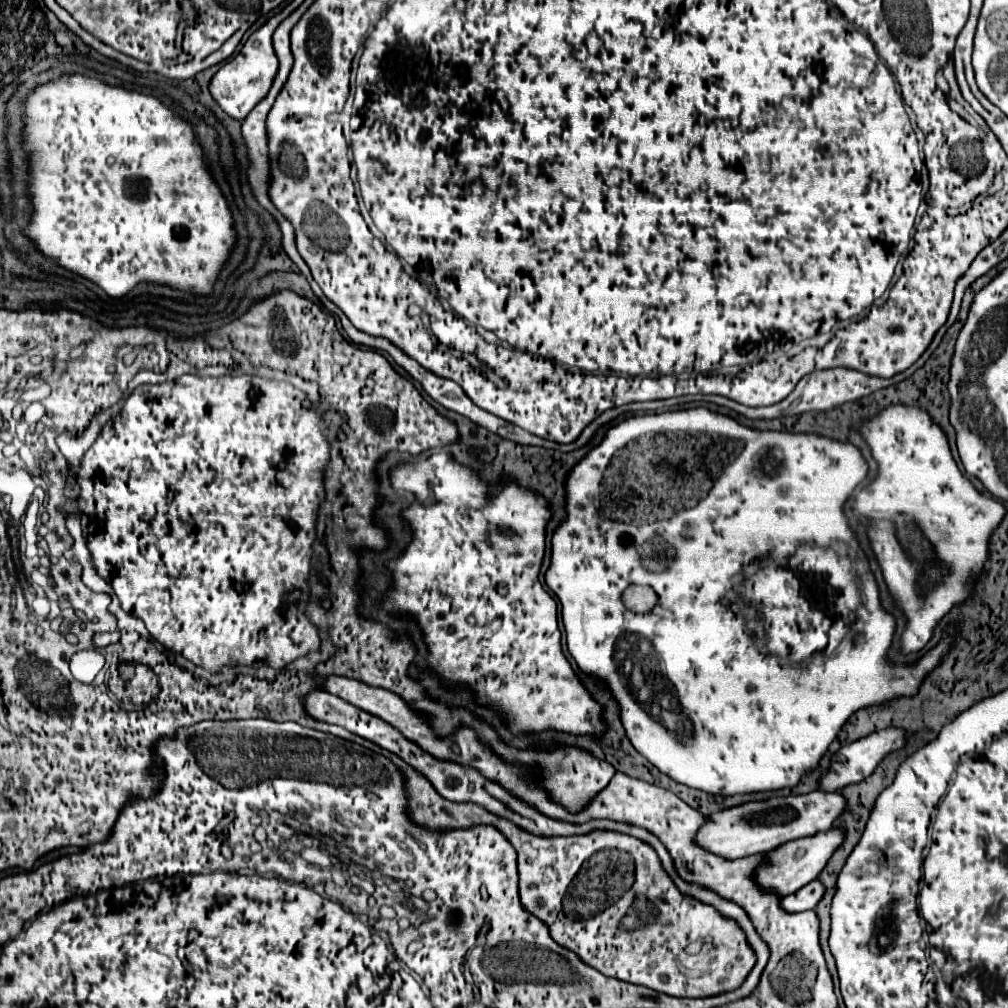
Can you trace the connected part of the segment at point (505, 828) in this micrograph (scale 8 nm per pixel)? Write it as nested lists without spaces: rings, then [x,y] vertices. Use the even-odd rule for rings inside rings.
[[[418,778],[418,784],[406,786],[406,798],[406,812],[410,820],[422,828],[444,832],[484,824],[500,830],[518,854],[518,896],[522,900],[522,908],[548,926],[554,942],[572,950],[584,964],[604,976],[646,986],[668,996],[704,998],[738,988],[756,962],[744,932],[732,920],[722,918],[712,906],[682,896],[662,870],[652,846],[646,846],[636,838],[602,830],[570,838],[534,838],[516,828],[512,822],[482,810],[482,806],[444,800],[424,778]],[[604,848],[618,848],[632,854],[634,884],[608,910],[588,920],[572,920],[562,910],[564,892],[578,874],[580,866],[594,852]],[[698,938],[706,940],[702,950],[694,956],[686,954],[686,946]]]

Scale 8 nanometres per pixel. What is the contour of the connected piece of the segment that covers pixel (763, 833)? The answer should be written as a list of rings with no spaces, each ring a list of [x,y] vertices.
[[[822,790],[802,796],[774,796],[768,800],[752,800],[734,808],[726,808],[708,816],[698,828],[694,842],[724,860],[738,860],[760,852],[770,852],[788,840],[808,838],[818,832],[830,830],[834,818],[842,814],[842,794],[826,794]]]

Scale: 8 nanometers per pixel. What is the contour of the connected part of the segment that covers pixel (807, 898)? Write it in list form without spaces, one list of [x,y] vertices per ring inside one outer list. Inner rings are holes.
[[[812,880],[810,884],[800,888],[798,892],[782,898],[780,900],[780,908],[784,912],[788,912],[788,914],[812,910],[820,902],[820,898],[822,898],[822,884],[818,880]]]

